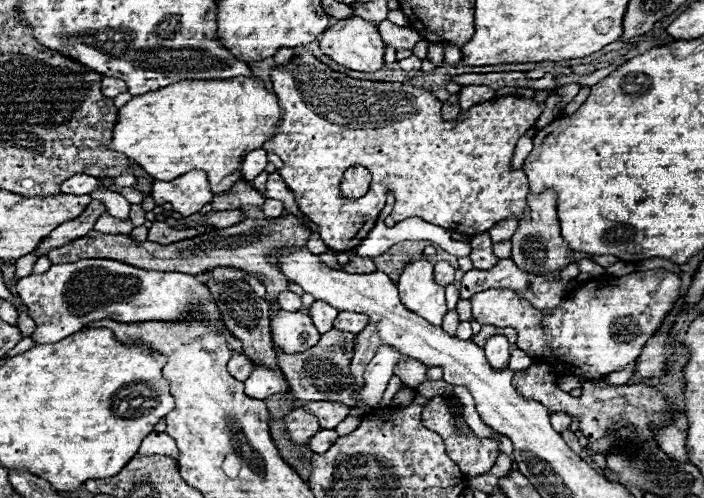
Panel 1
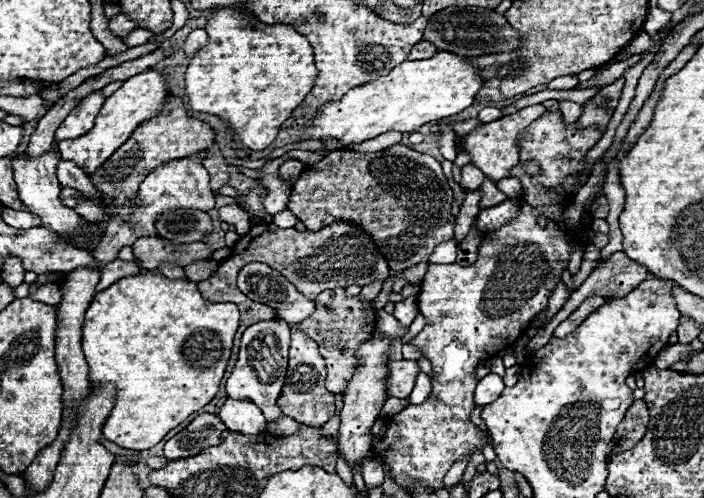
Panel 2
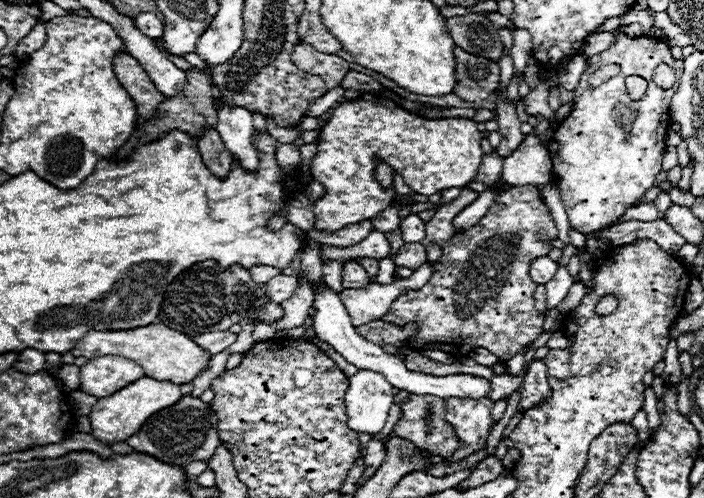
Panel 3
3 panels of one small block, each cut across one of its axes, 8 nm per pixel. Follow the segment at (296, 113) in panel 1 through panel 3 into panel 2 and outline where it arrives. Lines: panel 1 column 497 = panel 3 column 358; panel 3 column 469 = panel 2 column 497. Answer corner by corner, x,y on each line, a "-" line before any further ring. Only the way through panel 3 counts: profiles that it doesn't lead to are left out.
534,104
534,106
528,106
528,108
522,108
522,110
514,112
510,116
502,116
502,118
498,118
494,122
482,124
476,130
464,134
460,146
470,156
470,164
480,168
488,180
500,182
502,178
508,178
510,176
510,168
514,168
518,164
518,158
520,158
520,136
544,112
548,112
548,110
542,104

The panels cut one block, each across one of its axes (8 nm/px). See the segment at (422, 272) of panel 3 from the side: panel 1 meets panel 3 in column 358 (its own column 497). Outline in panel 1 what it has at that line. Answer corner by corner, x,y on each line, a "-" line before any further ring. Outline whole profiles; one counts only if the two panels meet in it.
656,268
648,272
632,272
626,276
606,276
592,280
572,290
570,294
564,294
562,304
558,304
558,308
550,312
536,312
536,308
526,298
518,296
518,292
510,288
488,288
484,292
474,294
470,302
472,302
474,320
478,320
480,324
516,328
518,332
516,346
526,354
538,358
540,362
552,364
554,374
598,380
598,378
606,378
610,372
624,370
640,356
646,340
660,328
666,312
672,310
676,296
680,294
680,286
682,284
678,274

